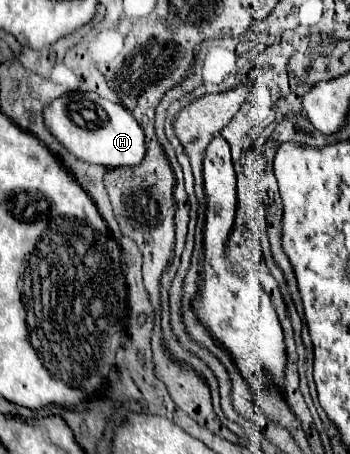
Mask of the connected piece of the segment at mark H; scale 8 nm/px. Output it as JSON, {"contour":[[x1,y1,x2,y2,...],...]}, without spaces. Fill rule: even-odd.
{"contour":[[69,92,53,100,43,110,43,122,49,134,81,162,119,168,137,166,145,158,145,136,137,120,121,104,105,100,95,92]]}

